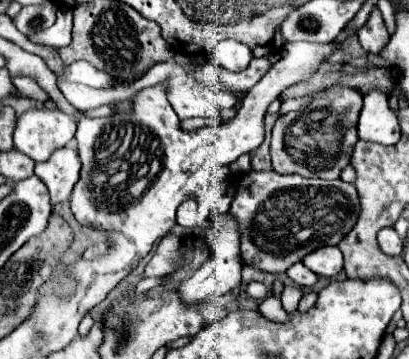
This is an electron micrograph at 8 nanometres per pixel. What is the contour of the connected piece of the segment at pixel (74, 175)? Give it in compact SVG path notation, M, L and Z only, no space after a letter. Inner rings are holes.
M74 148L56 150L48 162L36 164L36 176L46 184L52 204L70 200L72 188L80 176L80 160Z

